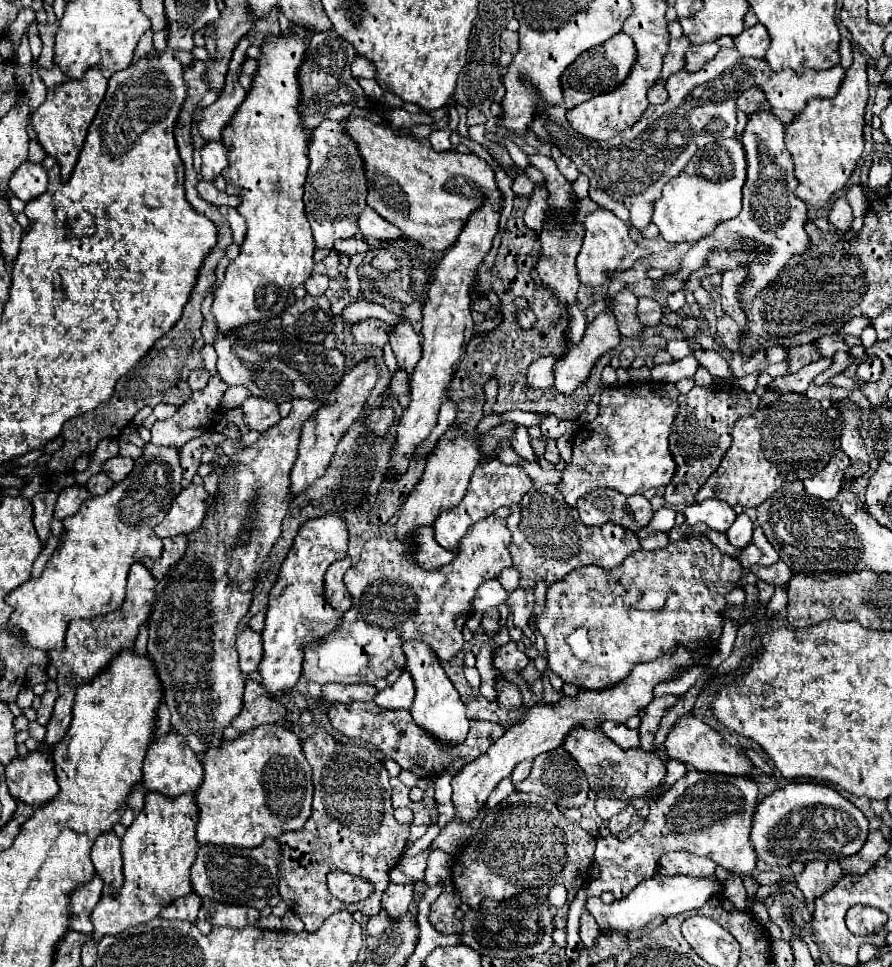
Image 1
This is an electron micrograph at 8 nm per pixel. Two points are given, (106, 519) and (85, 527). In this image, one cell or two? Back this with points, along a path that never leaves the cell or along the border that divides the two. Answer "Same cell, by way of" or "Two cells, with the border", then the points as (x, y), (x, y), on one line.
Same cell, by way of (95, 515)

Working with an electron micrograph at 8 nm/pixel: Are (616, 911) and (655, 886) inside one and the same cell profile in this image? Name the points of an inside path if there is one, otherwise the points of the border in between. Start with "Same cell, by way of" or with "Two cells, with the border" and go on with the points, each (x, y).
Same cell, by way of (636, 907)

